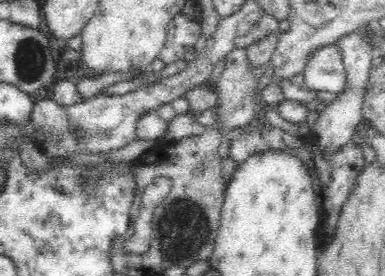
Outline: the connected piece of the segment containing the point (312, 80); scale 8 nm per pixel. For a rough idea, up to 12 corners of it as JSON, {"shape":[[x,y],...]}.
{"shape":[[338,42],[316,50],[303,70],[303,87],[344,92]]}

